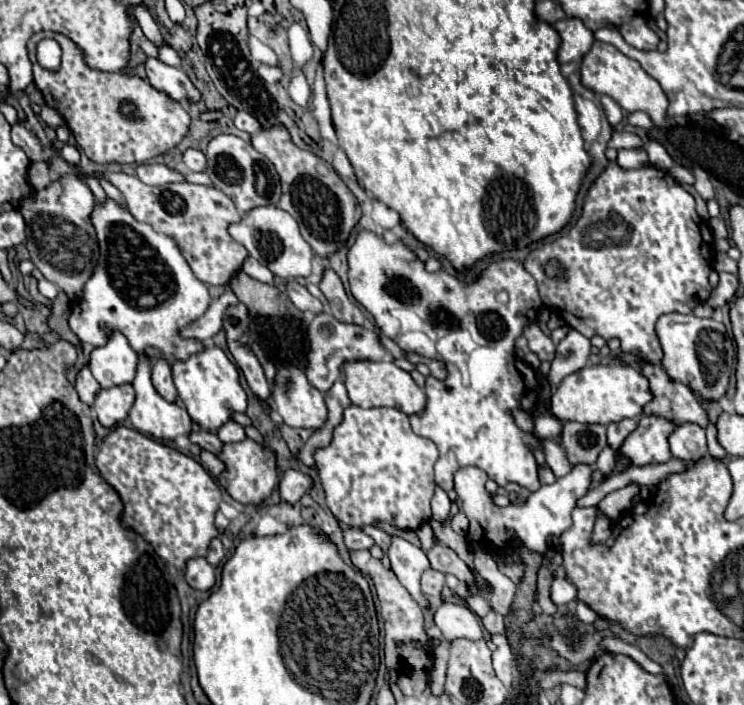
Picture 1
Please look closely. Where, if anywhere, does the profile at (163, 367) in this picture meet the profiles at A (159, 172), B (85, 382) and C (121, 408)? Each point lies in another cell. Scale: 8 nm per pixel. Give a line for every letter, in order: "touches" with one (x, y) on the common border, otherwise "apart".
A: apart
B: apart
C: apart

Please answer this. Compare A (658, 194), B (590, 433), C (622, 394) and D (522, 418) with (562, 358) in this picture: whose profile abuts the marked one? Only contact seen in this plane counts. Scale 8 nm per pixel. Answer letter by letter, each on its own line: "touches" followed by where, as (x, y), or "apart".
A: touches (581, 333)
B: apart
C: touches (570, 374)
D: apart

